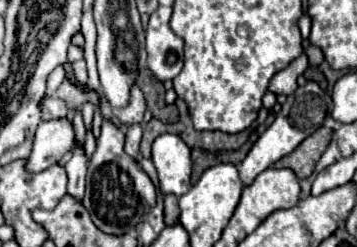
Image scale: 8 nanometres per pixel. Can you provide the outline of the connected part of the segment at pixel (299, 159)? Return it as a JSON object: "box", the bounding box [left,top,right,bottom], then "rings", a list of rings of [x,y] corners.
{"box":[275,127,333,179],"rings":[[[319,127],[311,137],[307,137],[293,153],[285,155],[283,159],[279,159],[275,163],[277,169],[281,167],[287,167],[291,169],[299,179],[307,179],[313,169],[315,169],[315,163],[319,161],[319,157],[323,155],[323,151],[327,149],[329,141],[331,141],[331,135],[333,131],[327,129],[327,127]]]}

